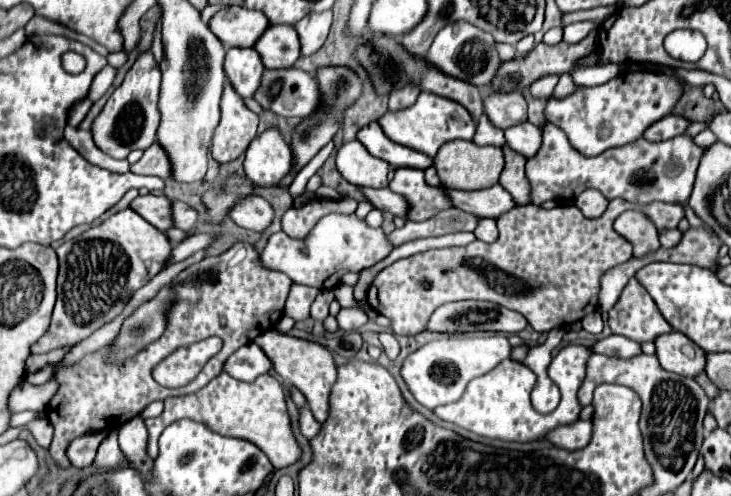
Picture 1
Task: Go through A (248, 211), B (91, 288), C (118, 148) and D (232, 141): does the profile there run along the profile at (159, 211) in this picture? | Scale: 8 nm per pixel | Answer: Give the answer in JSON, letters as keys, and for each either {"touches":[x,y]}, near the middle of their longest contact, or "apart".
{"A":"apart","B":{"touches":[146,220]},"C":"apart","D":"apart"}

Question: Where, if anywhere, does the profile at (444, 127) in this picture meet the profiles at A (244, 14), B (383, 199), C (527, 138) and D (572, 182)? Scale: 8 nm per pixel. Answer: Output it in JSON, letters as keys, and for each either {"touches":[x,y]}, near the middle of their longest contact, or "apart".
{"A":"apart","B":"apart","C":"apart","D":"apart"}

